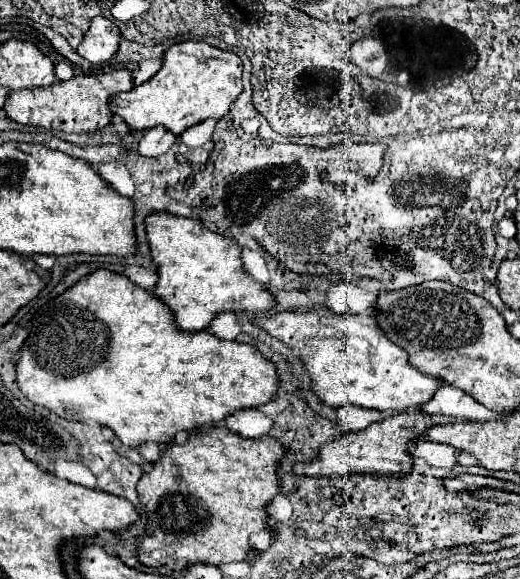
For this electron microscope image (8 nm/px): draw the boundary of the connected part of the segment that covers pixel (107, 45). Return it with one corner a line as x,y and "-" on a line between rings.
96,16
76,52
92,64
102,64
116,54
118,42
120,42
118,22
108,20
104,16

